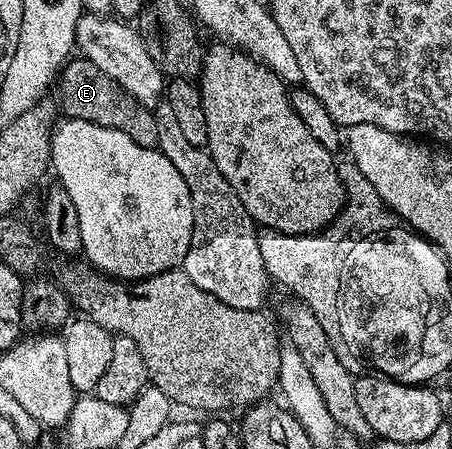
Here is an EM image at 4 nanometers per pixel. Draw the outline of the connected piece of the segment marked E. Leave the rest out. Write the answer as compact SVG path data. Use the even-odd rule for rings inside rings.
M71 58L62 66L56 81L56 103L63 113L71 120L92 122L96 126L108 126L112 130L120 130L120 134L128 134L132 142L145 148L157 148L156 118L153 111L146 108L124 86L112 82L104 70L96 70L92 62L85 58ZM78 59L78 60L77 60Z

